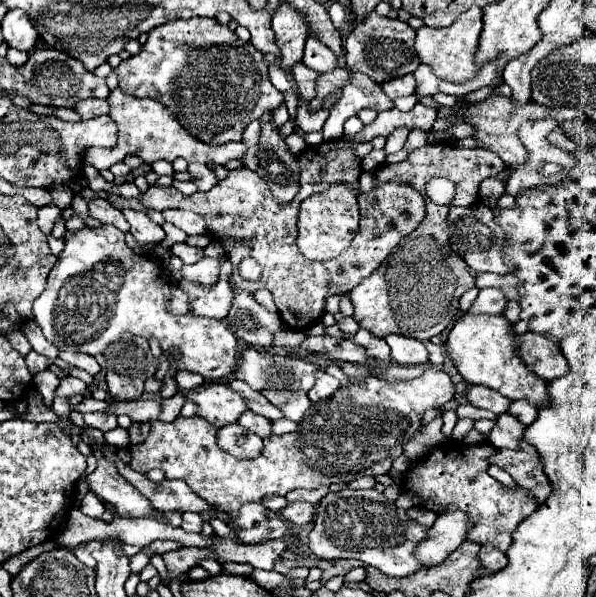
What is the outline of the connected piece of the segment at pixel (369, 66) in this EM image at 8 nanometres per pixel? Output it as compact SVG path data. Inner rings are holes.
M368 13L360 23L352 25L352 31L344 39L344 57L352 73L364 73L376 83L386 83L396 77L414 73L420 59L414 51L416 31L398 19L388 19L378 13Z

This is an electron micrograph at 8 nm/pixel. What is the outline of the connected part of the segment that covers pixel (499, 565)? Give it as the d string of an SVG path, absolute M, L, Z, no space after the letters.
M484 545L484 551L480 551L480 559L484 563L484 567L492 573L502 571L508 565L508 557L506 553L502 553L498 547L494 545Z

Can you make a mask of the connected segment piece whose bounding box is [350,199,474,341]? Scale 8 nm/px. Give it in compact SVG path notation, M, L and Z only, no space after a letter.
M426 199L426 217L418 229L406 235L396 249L390 251L388 259L352 290L352 317L360 327L376 337L398 333L418 341L428 341L448 327L458 313L458 299L464 291L474 287L474 277L468 273L466 261L448 249L448 241L442 233L448 229L446 217L448 207L440 207Z

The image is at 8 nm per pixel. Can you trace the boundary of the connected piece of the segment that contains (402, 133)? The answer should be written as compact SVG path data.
M397 128L394 132L387 138L384 150L386 154L392 154L401 150L407 140L409 131L406 128Z

